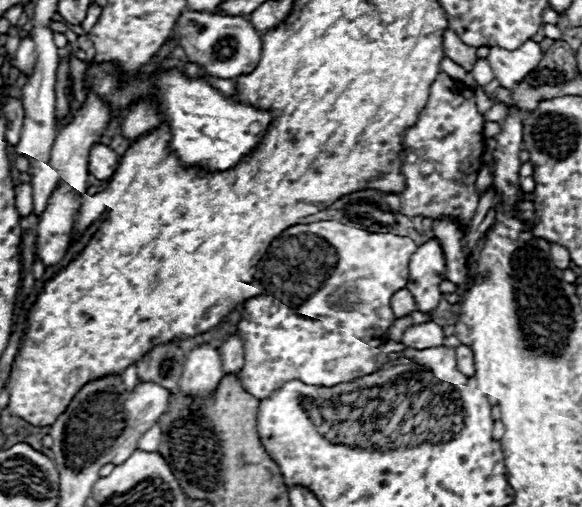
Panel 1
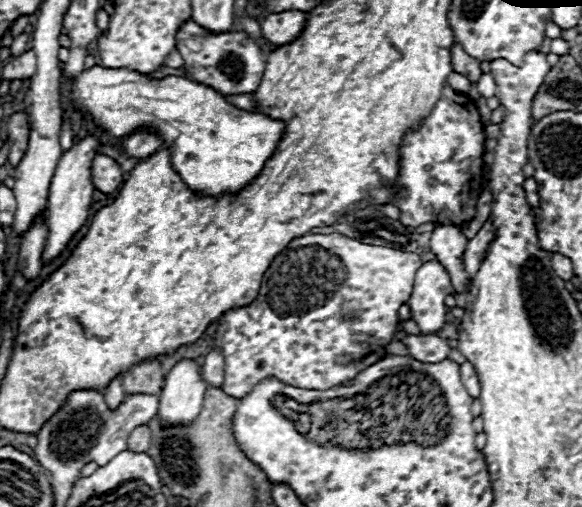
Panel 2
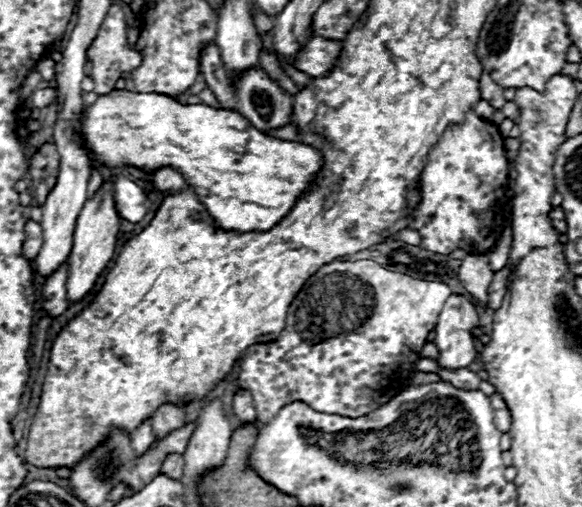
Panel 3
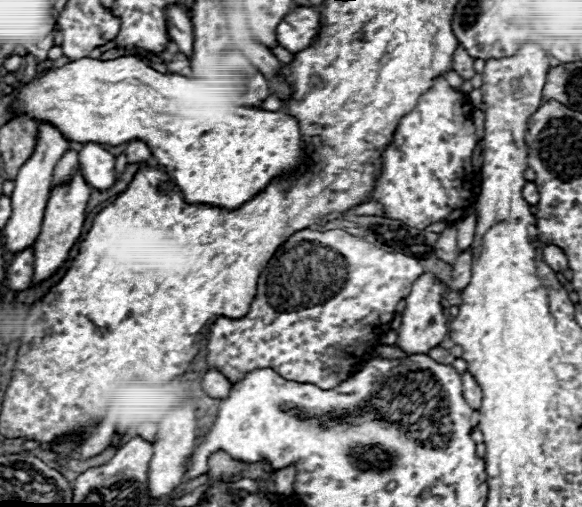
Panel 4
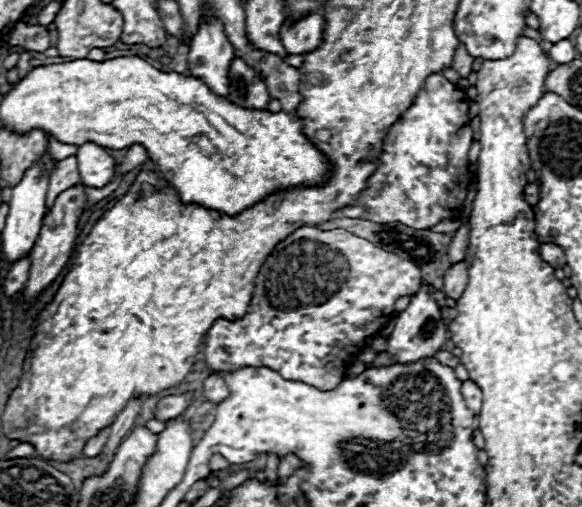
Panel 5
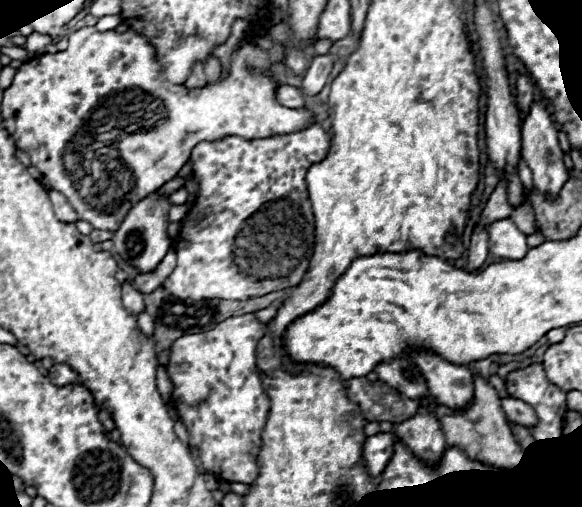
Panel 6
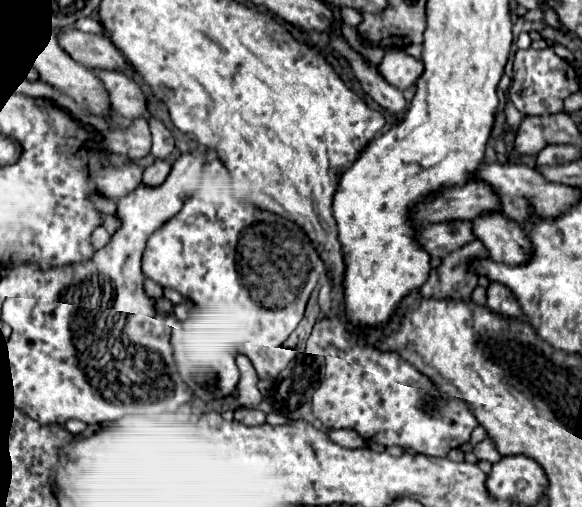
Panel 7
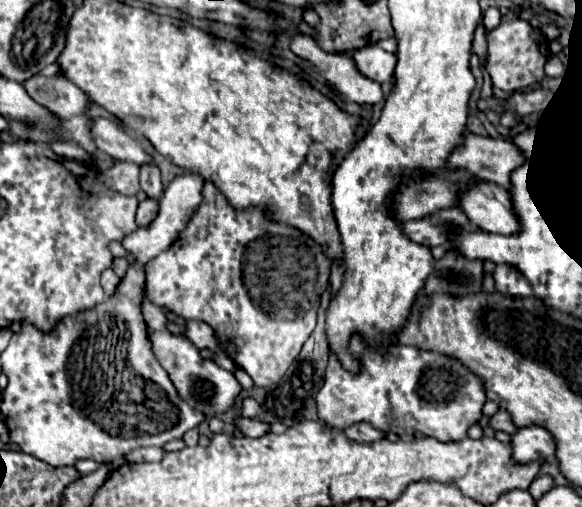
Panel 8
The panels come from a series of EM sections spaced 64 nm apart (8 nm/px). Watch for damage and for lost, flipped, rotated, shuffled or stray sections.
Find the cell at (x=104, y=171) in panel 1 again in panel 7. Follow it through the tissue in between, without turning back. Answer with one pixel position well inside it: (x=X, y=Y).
(x=399, y=69)

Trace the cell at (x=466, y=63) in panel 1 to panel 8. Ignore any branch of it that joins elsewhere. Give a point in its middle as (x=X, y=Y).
(x=500, y=422)

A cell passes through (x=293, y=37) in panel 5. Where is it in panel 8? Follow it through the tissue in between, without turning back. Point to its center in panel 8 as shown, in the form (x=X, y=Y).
(x=508, y=280)

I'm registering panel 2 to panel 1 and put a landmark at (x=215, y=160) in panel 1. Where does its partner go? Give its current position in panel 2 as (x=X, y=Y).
(x=221, y=174)

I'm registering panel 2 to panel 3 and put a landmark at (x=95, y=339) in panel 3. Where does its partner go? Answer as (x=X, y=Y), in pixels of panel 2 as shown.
(x=66, y=308)

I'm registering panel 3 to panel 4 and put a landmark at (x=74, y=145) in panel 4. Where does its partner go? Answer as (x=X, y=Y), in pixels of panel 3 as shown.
(x=102, y=176)

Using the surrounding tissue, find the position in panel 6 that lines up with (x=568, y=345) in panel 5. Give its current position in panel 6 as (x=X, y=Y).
(x=3, y=302)

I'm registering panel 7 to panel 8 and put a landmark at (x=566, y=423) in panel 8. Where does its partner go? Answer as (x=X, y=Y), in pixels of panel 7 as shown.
(x=554, y=458)

